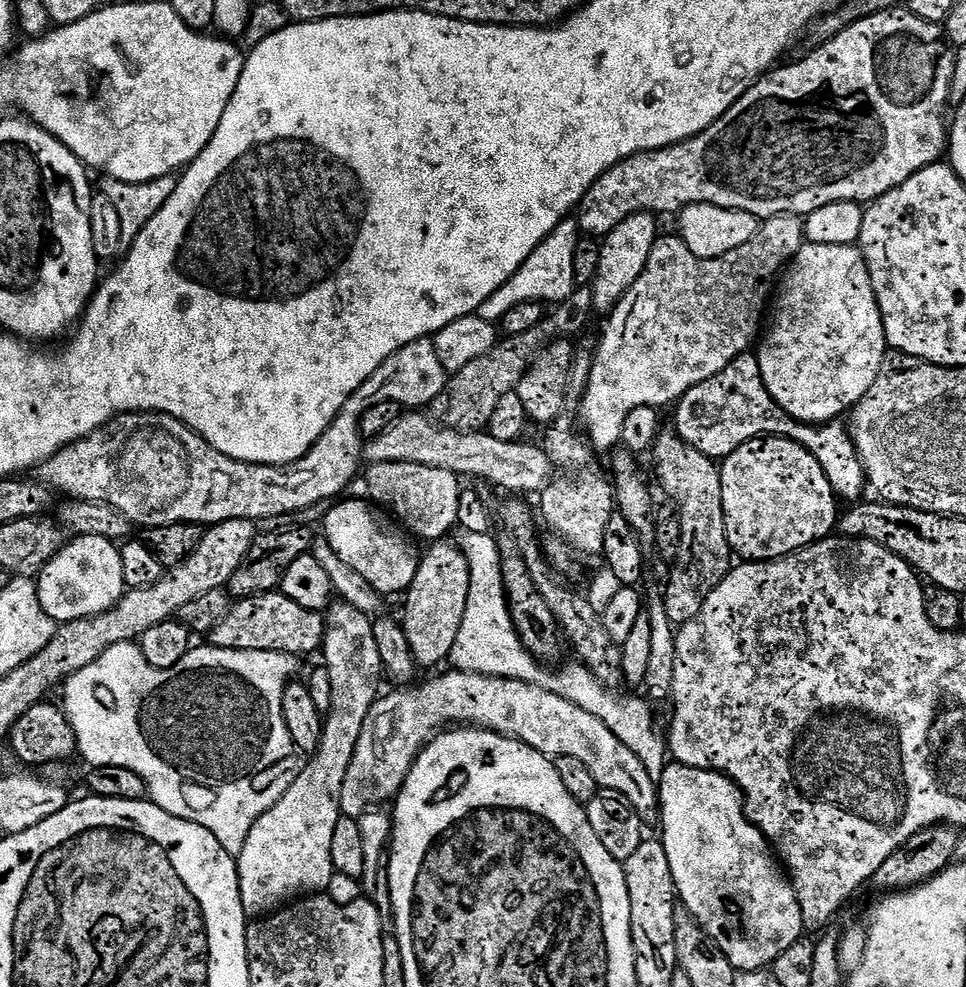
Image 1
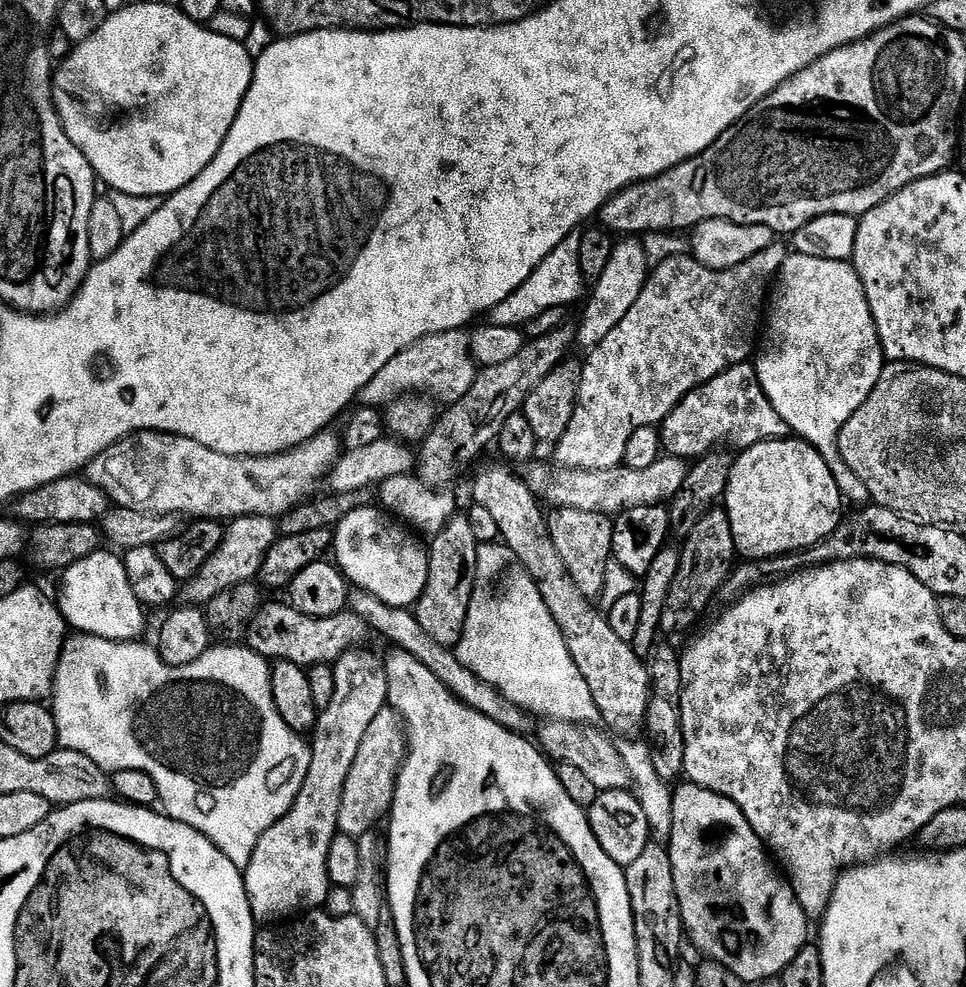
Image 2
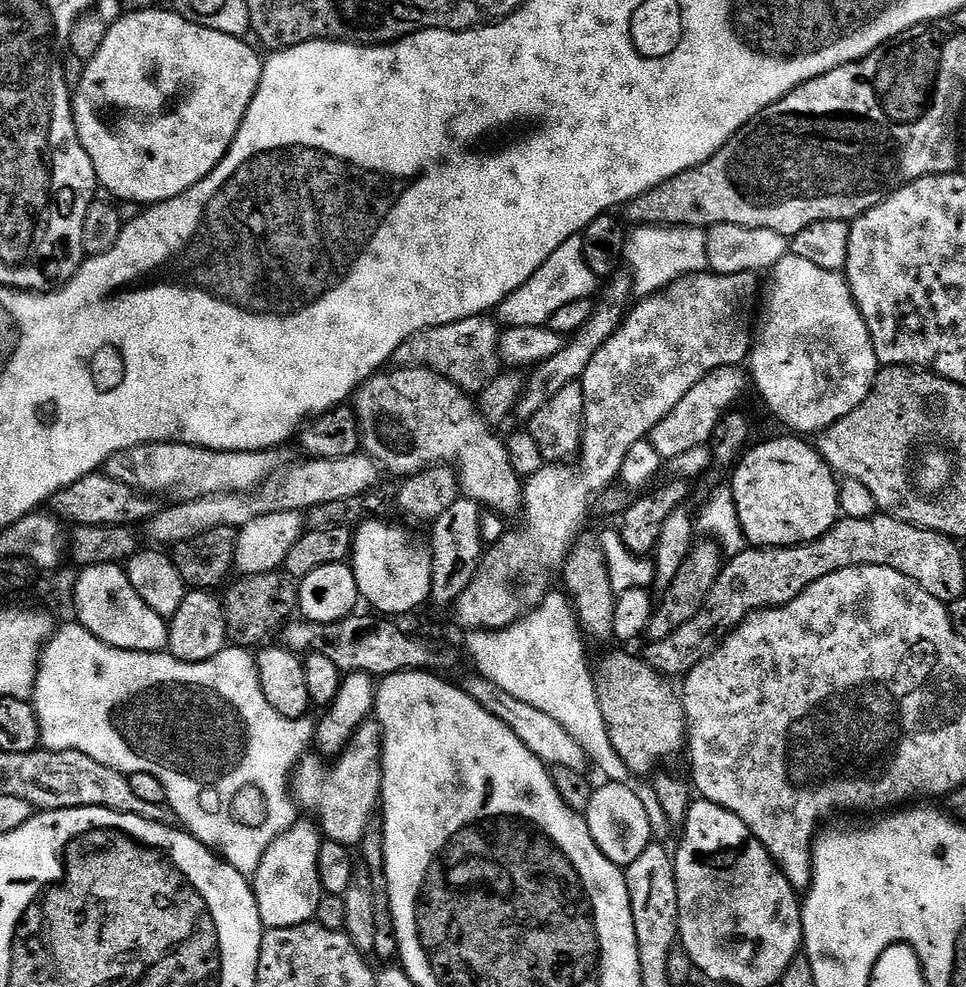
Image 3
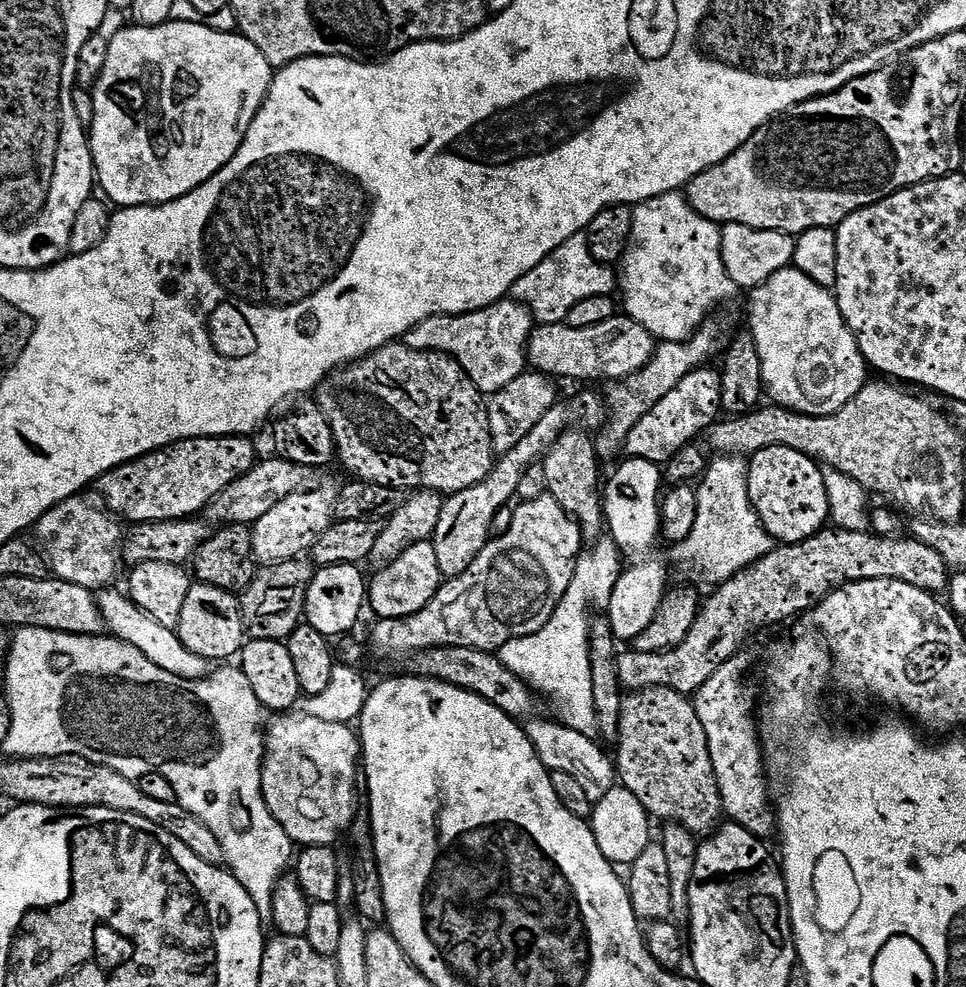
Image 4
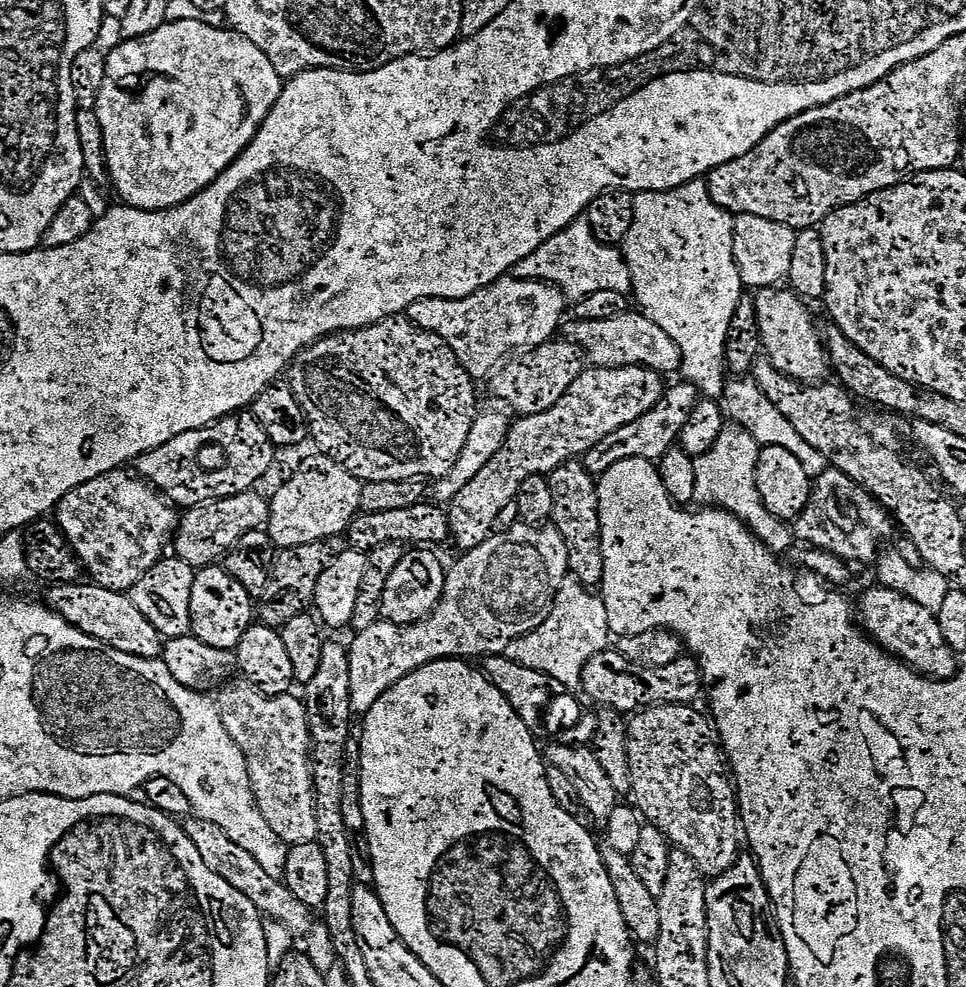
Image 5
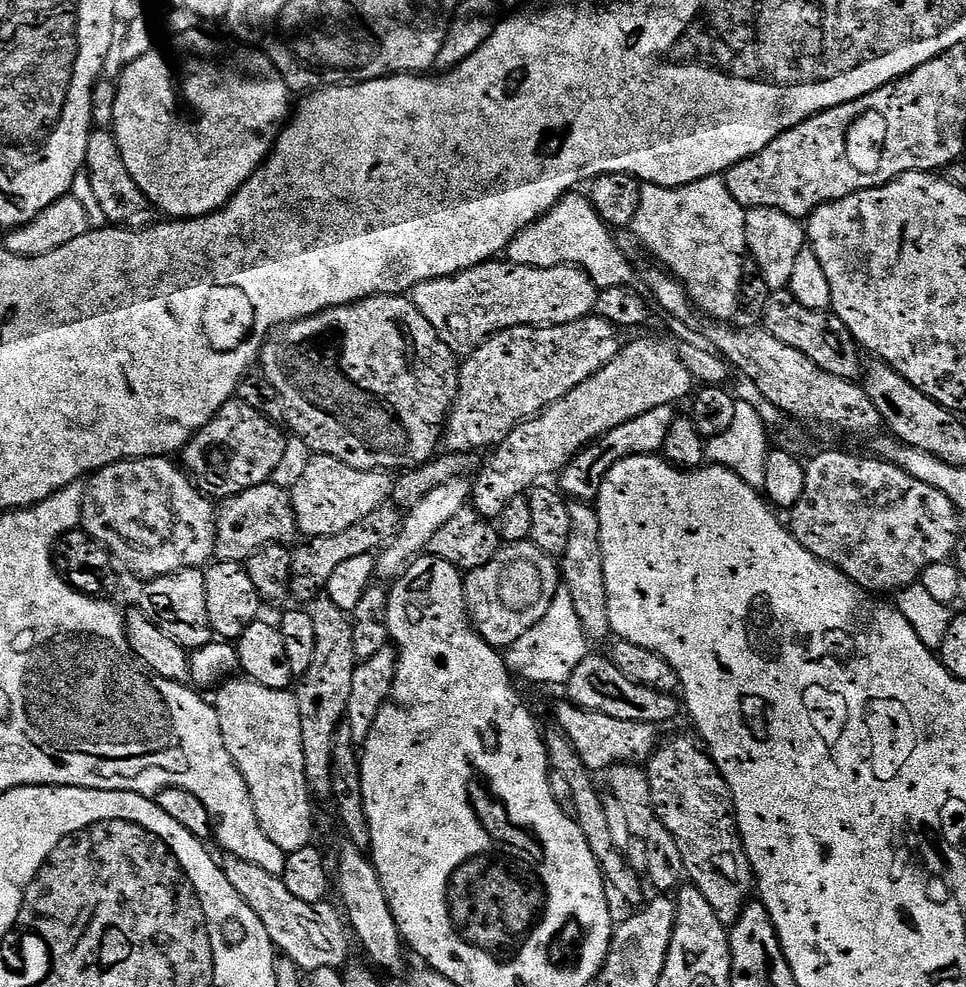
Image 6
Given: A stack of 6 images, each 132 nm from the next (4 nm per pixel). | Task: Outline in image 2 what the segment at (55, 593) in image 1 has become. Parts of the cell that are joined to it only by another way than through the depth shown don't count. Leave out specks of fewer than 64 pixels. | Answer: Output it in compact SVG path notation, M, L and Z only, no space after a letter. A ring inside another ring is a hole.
M101 550L74 562L74 566L63 569L64 585L60 588L58 607L65 621L72 624L77 633L97 636L107 640L136 642L144 632L145 605L134 594L130 578L126 578L123 559L115 551Z

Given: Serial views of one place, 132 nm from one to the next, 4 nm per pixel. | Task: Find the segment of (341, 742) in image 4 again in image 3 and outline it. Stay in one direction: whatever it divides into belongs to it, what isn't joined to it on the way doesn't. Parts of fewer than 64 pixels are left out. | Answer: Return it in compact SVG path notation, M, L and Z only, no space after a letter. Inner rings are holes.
M369 718L357 728L348 747L339 753L336 765L320 780L319 755L305 755L296 765L290 780L294 800L301 809L304 808L318 821L318 828L327 839L347 844L359 845L364 837L370 818L377 811L382 800L380 787L384 781L382 767L382 733L375 719Z

